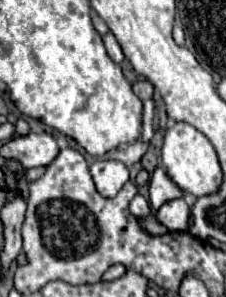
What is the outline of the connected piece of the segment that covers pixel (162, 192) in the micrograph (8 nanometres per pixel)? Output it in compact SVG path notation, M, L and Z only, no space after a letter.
M158 167L150 179L150 207L152 207L152 213L156 213L160 209L160 205L164 205L166 201L172 201L172 199L186 199L186 195L170 181L170 177L164 173L162 167Z

